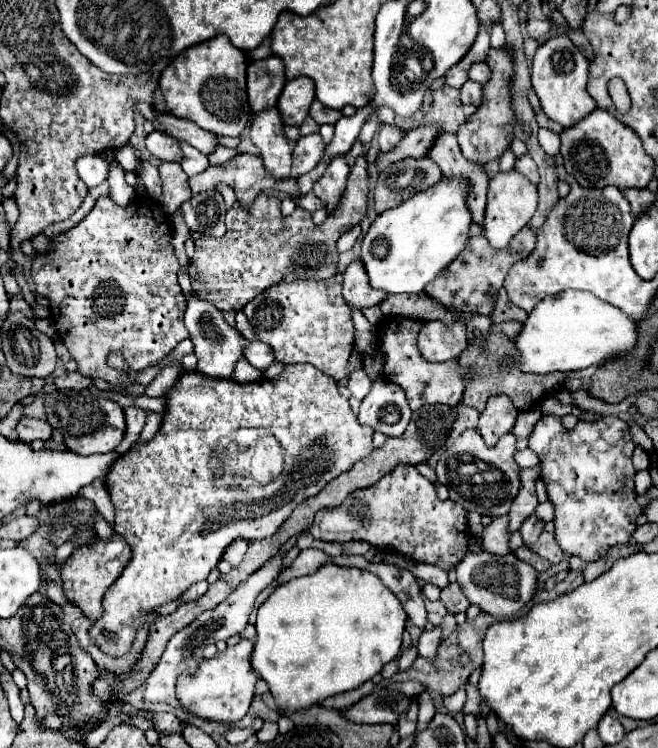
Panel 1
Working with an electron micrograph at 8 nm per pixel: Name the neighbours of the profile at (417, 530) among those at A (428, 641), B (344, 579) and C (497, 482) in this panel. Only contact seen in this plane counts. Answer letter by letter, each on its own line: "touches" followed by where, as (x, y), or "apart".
A: apart
B: apart
C: touches (459, 504)

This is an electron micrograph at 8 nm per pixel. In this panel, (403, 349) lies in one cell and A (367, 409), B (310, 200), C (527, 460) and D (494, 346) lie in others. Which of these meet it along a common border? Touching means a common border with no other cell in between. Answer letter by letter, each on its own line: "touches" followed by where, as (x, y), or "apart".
A: touches (402, 390)
B: apart
C: apart
D: touches (465, 378)

